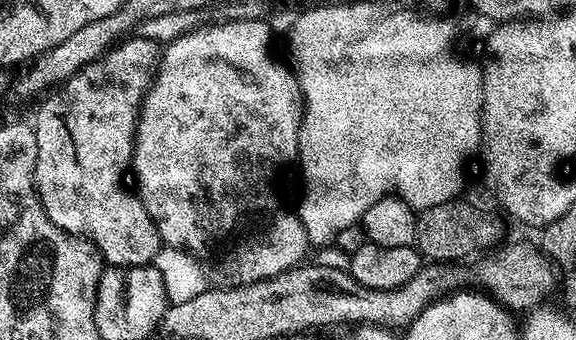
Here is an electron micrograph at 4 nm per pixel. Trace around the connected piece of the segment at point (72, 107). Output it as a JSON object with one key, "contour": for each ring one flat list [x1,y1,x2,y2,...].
{"contour":[[139,34,129,35,108,49,91,66,85,66,59,85,58,90,45,95,36,112,36,174,34,183,40,204,50,222,71,236,89,240,104,257,104,263,117,268,133,268,152,264,162,249,162,241,150,214,142,206,139,195,124,189,124,171,132,163,132,146,140,103,152,82,160,62,162,45]]}

